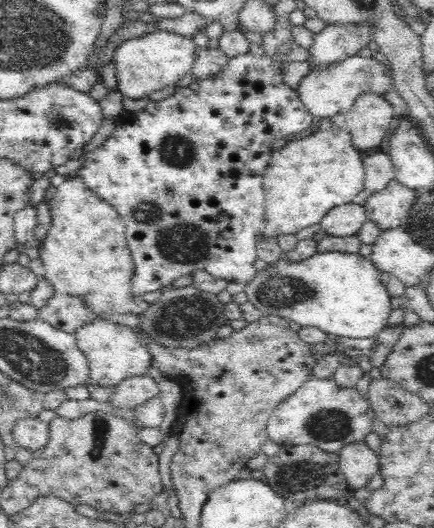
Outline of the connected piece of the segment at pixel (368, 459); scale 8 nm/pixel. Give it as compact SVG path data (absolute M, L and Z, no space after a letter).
M354 441L339 452L339 468L351 493L366 487L379 471L379 457L365 443Z

